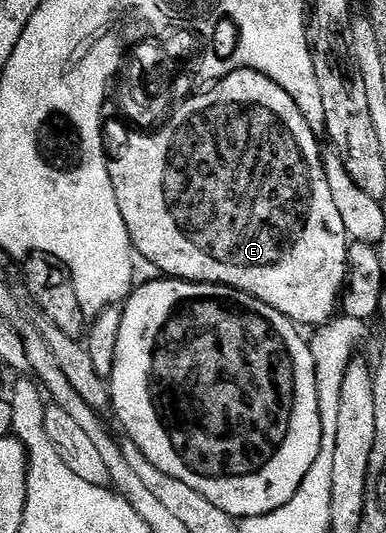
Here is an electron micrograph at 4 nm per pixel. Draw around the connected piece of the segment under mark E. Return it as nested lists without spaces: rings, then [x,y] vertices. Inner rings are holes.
[[[240,67],[235,69],[217,87],[209,89],[205,95],[196,95],[193,99],[188,99],[176,111],[176,123],[168,123],[161,131],[156,131],[152,136],[148,135],[132,135],[128,139],[128,144],[124,147],[124,152],[117,159],[113,158],[108,165],[110,173],[110,181],[114,185],[114,197],[118,197],[118,209],[122,209],[122,221],[126,221],[126,229],[132,238],[132,245],[135,251],[152,261],[153,265],[160,270],[161,276],[171,277],[174,279],[185,279],[187,283],[217,283],[223,287],[233,287],[242,293],[246,293],[250,297],[254,297],[258,301],[262,301],[266,305],[270,305],[270,309],[278,309],[278,313],[282,313],[287,319],[299,325],[301,328],[317,329],[323,327],[324,324],[331,322],[338,311],[338,304],[342,299],[342,292],[346,286],[348,278],[348,249],[350,240],[346,233],[346,225],[342,225],[342,216],[339,215],[338,209],[334,205],[334,196],[330,193],[330,181],[326,181],[326,173],[324,172],[324,160],[322,158],[322,146],[318,140],[317,132],[310,129],[310,125],[306,125],[306,117],[298,109],[298,105],[294,105],[294,97],[290,97],[290,93],[286,93],[286,89],[282,89],[282,85],[278,85],[274,81],[270,81],[270,77],[266,77],[262,73],[252,71],[248,67]]]

